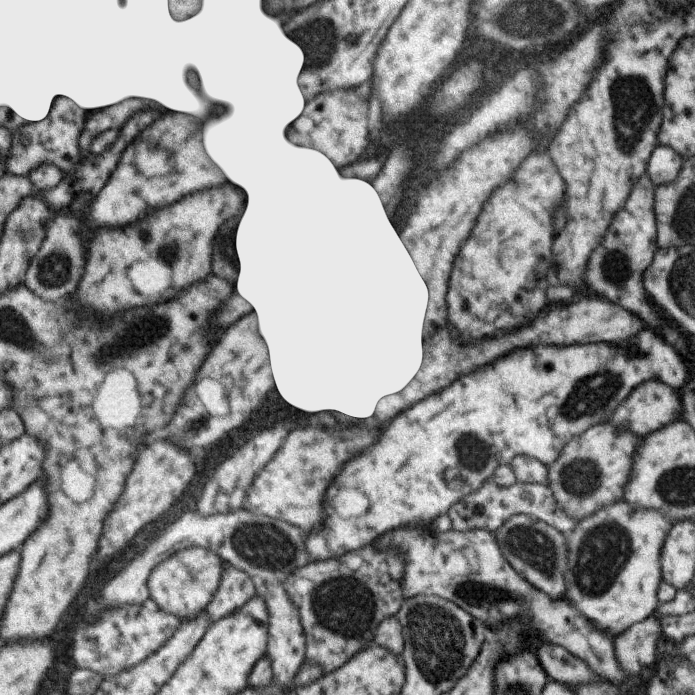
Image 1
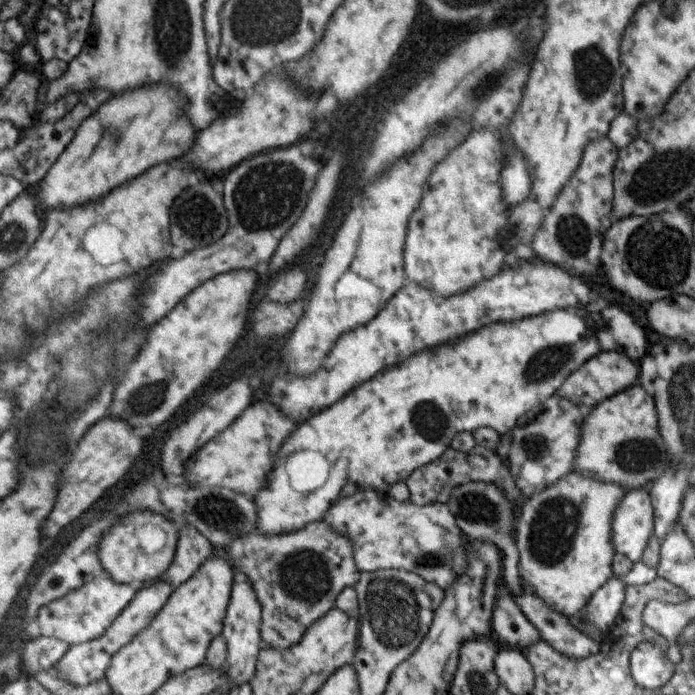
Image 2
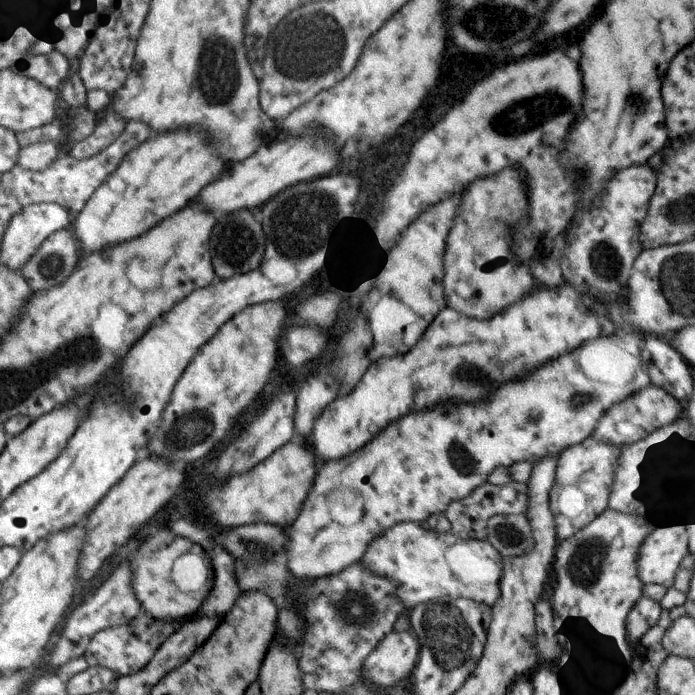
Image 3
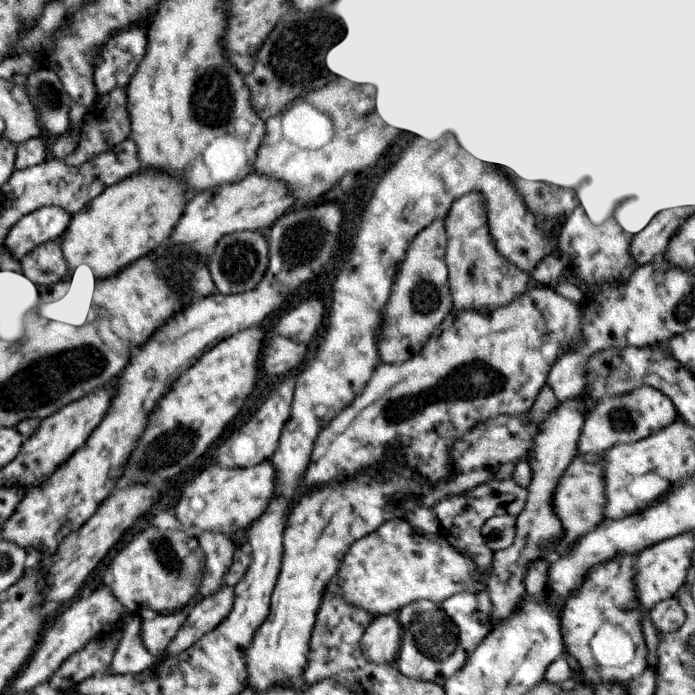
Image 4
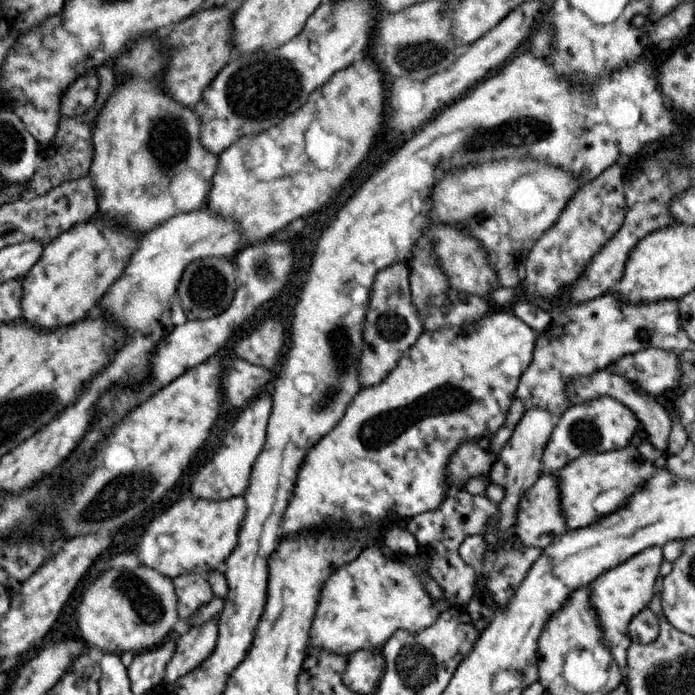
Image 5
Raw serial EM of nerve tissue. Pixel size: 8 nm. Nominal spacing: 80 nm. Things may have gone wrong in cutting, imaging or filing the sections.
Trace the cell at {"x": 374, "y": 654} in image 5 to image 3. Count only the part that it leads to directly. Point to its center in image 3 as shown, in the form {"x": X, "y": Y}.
{"x": 390, "y": 665}

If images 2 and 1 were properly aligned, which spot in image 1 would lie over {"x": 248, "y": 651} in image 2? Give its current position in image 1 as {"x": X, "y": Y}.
{"x": 290, "y": 682}

